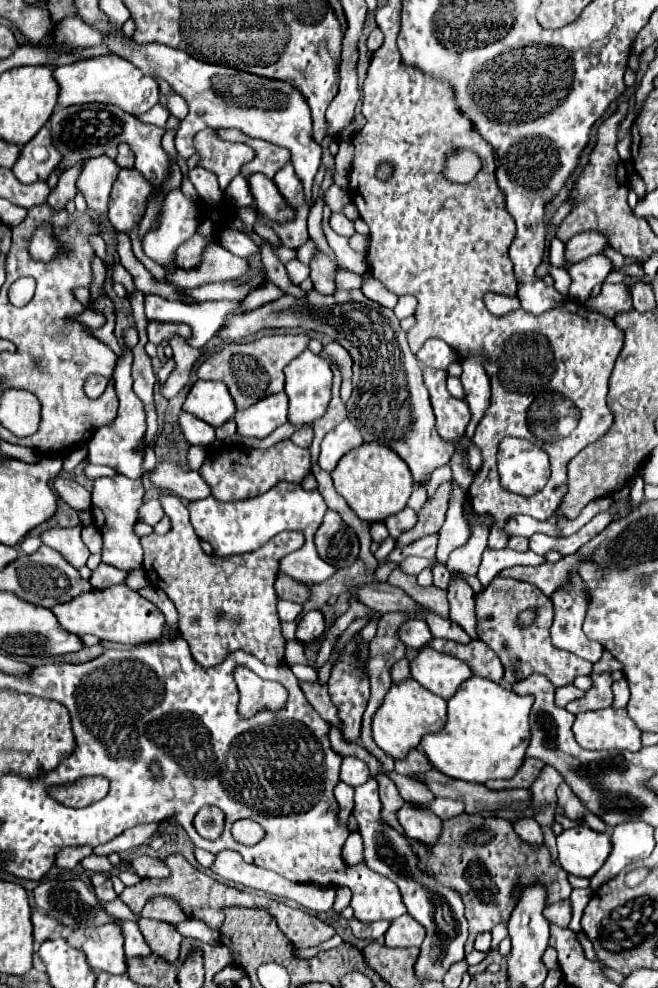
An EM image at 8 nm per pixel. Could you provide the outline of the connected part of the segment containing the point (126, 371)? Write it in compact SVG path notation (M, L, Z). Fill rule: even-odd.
M127 350L123 354L123 358L119 358L117 362L117 368L115 368L115 392L119 401L119 416L115 418L113 426L109 424L107 428L99 428L89 444L87 444L87 450L89 450L89 462L91 464L105 464L105 466L111 466L115 468L119 474L127 476L127 478L141 478L143 476L143 456L139 452L139 444L141 444L141 438L145 434L145 412L143 412L143 404L141 400L135 396L133 392L133 380L131 380L131 362L133 362L133 356L131 352Z

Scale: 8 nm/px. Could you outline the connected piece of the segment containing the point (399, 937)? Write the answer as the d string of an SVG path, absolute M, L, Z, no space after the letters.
M403 914L395 918L385 932L385 946L389 948L411 948L411 946L421 946L425 938L425 928L413 920L409 914Z

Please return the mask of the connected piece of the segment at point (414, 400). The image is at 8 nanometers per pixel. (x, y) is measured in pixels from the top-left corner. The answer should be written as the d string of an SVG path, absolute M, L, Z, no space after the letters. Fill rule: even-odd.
M311 290L307 294L307 298L303 298L303 300L297 300L289 294L285 294L279 300L265 304L265 322L263 322L263 316L261 316L261 324L259 324L257 312L251 312L253 322L249 324L249 328L245 328L245 324L235 324L235 320L241 320L241 318L233 318L233 322L223 328L221 336L211 338L205 344L205 348L213 350L213 348L217 348L225 342L241 342L247 336L247 332L251 336L263 326L265 328L281 328L281 326L305 328L305 330L329 334L333 340L337 340L353 358L353 394L347 402L347 418L355 422L355 426L363 434L365 442L381 442L381 444L393 448L407 462L415 482L421 482L437 466L447 464L459 446L467 448L469 442L465 438L463 438L463 444L441 440L441 436L435 430L435 416L433 416L433 408L431 408L431 402L429 402L429 392L423 386L419 360L407 346L407 332L403 332L403 328L399 326L399 320L393 314L393 310L389 310L389 308L377 304L377 302L371 302L369 298L365 298L365 294L361 290L345 290L345 292L335 290L331 296L321 296L315 290Z

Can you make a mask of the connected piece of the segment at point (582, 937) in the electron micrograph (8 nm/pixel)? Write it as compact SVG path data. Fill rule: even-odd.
M580 932L580 933L577 934L577 938L578 938L578 940L580 940L579 942L582 945L582 948L584 950L585 956L589 960L593 960L593 961L598 962L601 965L601 968L606 968L607 966L605 966L604 964L599 962L599 960L597 960L597 956L596 956L596 953L594 951L593 944L587 938L587 936L583 932Z

